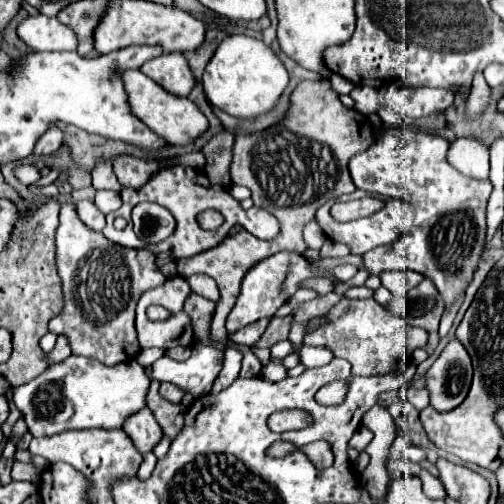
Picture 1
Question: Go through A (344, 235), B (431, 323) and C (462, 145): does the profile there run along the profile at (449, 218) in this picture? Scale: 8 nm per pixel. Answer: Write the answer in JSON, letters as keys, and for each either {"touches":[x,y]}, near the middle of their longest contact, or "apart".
{"A":{"touches":[400,235]},"B":{"touches":[437,289]},"C":{"touches":[460,171]}}

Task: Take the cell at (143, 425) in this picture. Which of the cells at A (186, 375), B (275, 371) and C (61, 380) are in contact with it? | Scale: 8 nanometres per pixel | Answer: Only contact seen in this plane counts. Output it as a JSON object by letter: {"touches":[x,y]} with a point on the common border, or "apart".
{"A":"apart","B":"apart","C":{"touches":[130,415]}}

